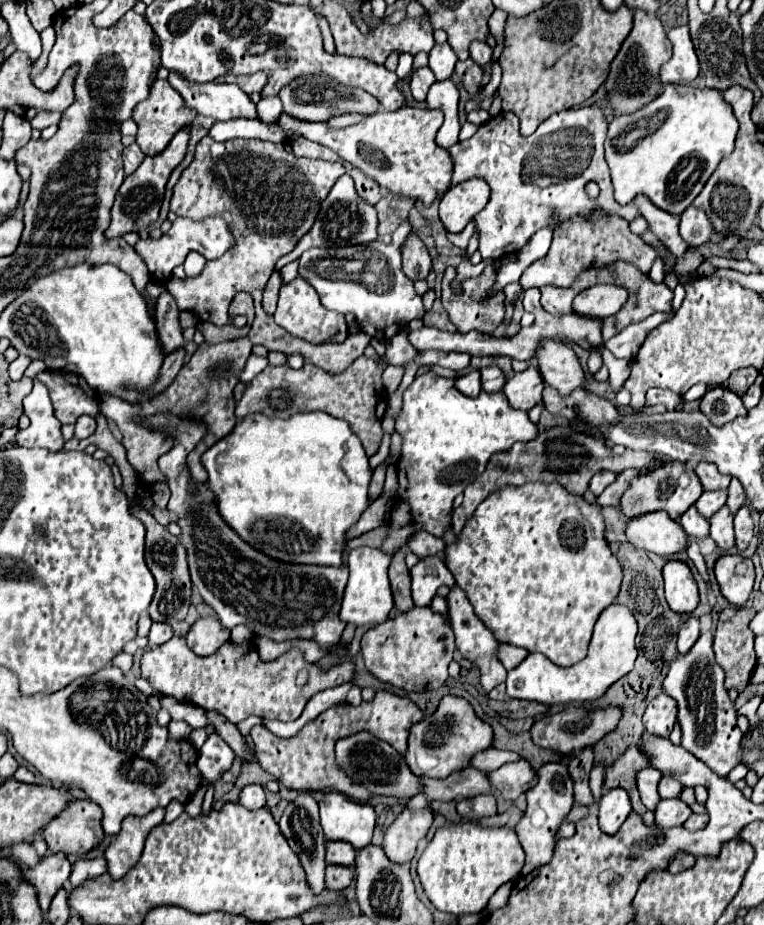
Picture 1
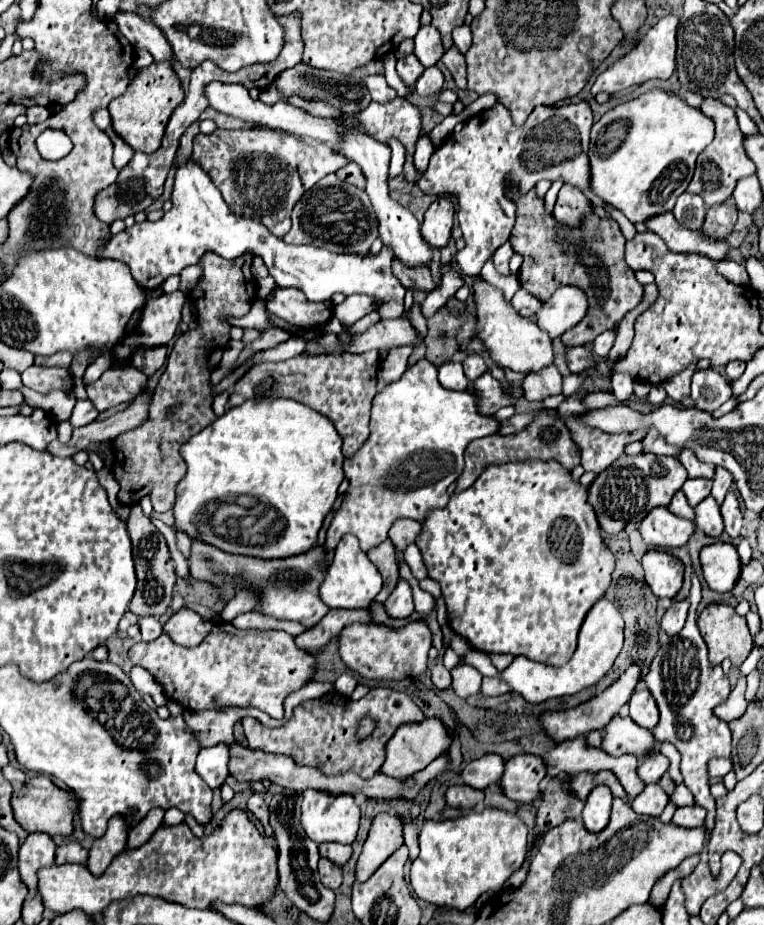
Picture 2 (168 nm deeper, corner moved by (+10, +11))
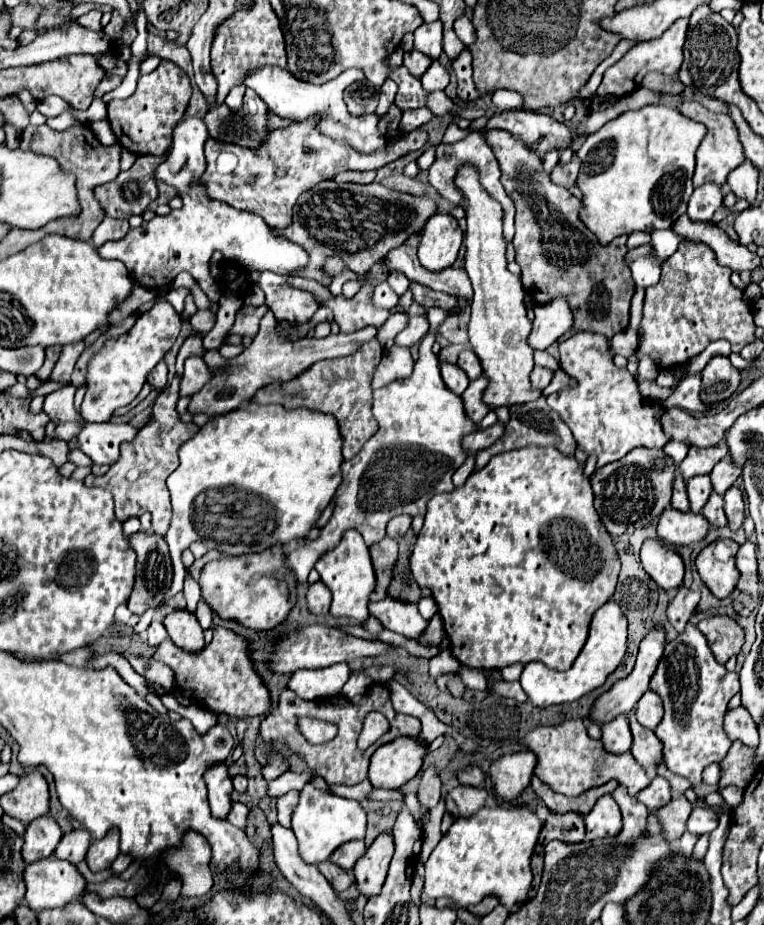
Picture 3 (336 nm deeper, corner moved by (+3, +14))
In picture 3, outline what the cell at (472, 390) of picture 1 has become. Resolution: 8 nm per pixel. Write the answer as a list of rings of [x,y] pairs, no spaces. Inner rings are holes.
[[[441,363],[441,377],[445,387],[457,395],[461,395],[463,389],[467,389],[469,385],[467,375],[457,365],[451,365],[451,363]]]

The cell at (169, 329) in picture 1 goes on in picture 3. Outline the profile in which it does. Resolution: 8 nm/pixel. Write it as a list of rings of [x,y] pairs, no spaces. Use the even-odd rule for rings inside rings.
[[[163,361],[151,371],[149,385],[155,387],[155,389],[165,389],[165,385],[167,385],[167,365]]]

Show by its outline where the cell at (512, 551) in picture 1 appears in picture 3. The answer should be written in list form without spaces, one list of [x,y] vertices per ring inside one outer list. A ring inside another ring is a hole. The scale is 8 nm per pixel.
[[[529,445],[523,449],[495,455],[483,469],[473,471],[463,487],[457,487],[451,493],[431,497],[431,501],[427,505],[423,529],[417,535],[417,541],[415,541],[411,559],[409,559],[409,567],[411,567],[411,573],[417,581],[417,585],[421,589],[423,587],[431,589],[431,597],[437,603],[445,633],[449,637],[449,649],[461,665],[485,671],[485,669],[503,669],[513,663],[527,665],[531,661],[541,661],[543,665],[547,665],[555,671],[567,671],[587,641],[589,623],[591,623],[593,613],[613,597],[621,563],[615,553],[611,535],[607,533],[605,525],[601,523],[599,515],[595,513],[593,489],[591,489],[591,481],[583,475],[583,465],[573,455],[563,455],[555,447]]]

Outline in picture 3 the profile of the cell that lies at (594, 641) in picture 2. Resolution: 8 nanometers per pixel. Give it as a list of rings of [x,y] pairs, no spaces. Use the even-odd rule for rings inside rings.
[[[607,601],[593,615],[587,643],[581,649],[579,657],[575,659],[573,667],[569,671],[555,671],[547,669],[543,663],[525,665],[525,671],[521,675],[521,687],[527,693],[527,697],[531,697],[531,703],[537,707],[551,707],[577,701],[605,683],[609,673],[613,673],[621,665],[625,651],[627,651],[627,619],[615,601]]]

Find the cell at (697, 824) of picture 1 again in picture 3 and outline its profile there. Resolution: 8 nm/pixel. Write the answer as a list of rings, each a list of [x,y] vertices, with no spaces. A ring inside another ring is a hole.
[[[695,807],[693,813],[689,815],[689,821],[687,821],[687,829],[695,835],[711,833],[717,825],[719,825],[719,815],[715,811],[703,809],[703,807]]]

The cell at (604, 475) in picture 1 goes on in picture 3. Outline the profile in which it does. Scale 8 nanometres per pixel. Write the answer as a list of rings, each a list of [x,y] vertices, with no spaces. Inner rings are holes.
[[[579,331],[559,343],[561,369],[577,381],[575,387],[563,387],[547,397],[547,405],[561,415],[571,427],[577,445],[587,453],[597,455],[597,467],[625,457],[635,447],[663,449],[671,441],[661,427],[665,407],[641,397],[633,375],[613,363],[609,339],[597,333]]]

